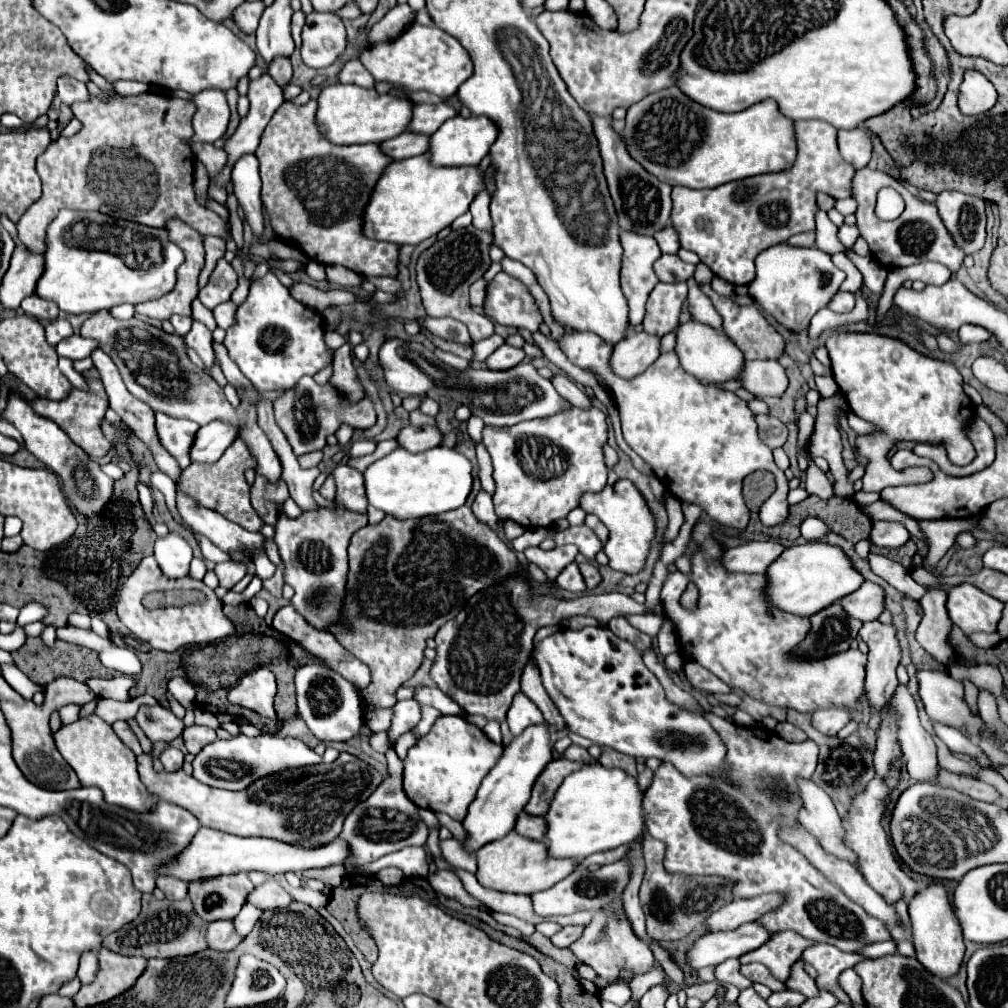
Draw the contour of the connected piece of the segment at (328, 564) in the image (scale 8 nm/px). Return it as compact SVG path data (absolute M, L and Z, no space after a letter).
M338 505L338 511L330 511L330 509L318 509L314 513L302 513L298 519L288 519L282 511L276 523L276 535L274 535L274 543L280 551L280 557L284 561L284 581L288 585L292 585L294 589L294 597L292 597L292 605L294 609L304 615L304 619L320 629L326 629L326 623L332 623L338 615L338 609L342 607L342 599L344 599L344 585L346 585L346 575L348 575L348 543L350 537L362 529L364 525L368 525L368 515L360 515L360 513L352 513L346 511L342 505Z

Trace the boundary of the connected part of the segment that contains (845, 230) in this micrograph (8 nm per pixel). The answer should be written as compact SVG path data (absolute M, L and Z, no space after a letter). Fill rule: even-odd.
M842 225L840 231L838 231L838 239L840 239L846 247L852 247L858 237L860 237L860 231L858 231L856 225L852 225L852 227L850 227L850 225Z

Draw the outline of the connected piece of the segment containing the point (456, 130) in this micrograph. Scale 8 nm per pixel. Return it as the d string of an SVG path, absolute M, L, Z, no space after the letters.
M452 117L450 121L446 121L432 137L430 137L430 147L428 147L428 159L430 165L438 165L438 167L470 167L470 165L478 165L490 151L490 145L496 141L498 137L498 129L496 125L486 119L486 117Z

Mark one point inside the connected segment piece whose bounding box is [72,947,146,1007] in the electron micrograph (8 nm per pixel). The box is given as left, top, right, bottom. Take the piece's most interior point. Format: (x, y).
(116, 973)

